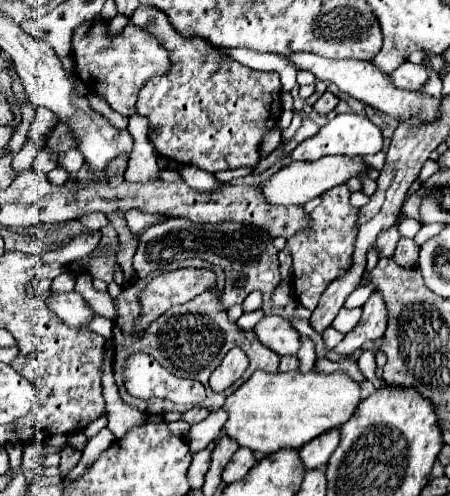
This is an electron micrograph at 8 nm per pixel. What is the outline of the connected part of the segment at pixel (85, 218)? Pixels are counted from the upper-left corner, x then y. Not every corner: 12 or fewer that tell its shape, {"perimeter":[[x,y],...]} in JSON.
{"perimeter":[[101,212],[85,214],[79,221],[90,230],[101,230],[107,217]]}

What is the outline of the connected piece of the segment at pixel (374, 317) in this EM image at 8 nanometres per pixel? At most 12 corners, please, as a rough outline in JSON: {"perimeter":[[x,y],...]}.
{"perimeter":[[372,292],[356,328],[334,348],[352,354],[386,332],[388,308]]}

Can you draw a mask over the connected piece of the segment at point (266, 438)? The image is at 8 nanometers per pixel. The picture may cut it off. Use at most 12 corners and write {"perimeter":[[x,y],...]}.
{"perimeter":[[256,370],[224,432],[264,454],[350,420],[342,372]]}

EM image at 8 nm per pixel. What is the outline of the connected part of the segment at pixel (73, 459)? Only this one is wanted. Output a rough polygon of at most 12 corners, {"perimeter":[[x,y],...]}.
{"perimeter":[[66,446],[60,450],[60,477],[78,464],[82,452]]}

